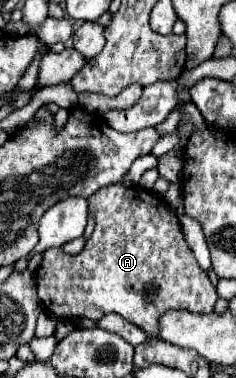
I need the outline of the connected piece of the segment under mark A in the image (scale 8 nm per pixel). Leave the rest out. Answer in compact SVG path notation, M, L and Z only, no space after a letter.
M114 184L100 188L88 198L88 214L94 218L94 234L84 244L84 250L80 254L64 254L60 248L50 248L44 252L44 262L36 270L38 296L48 314L66 320L90 318L98 322L102 316L114 312L144 330L148 338L160 338L158 320L168 310L190 310L194 314L212 312L208 308L214 308L218 300L216 288L188 248L178 214L170 210L162 198L140 186Z

